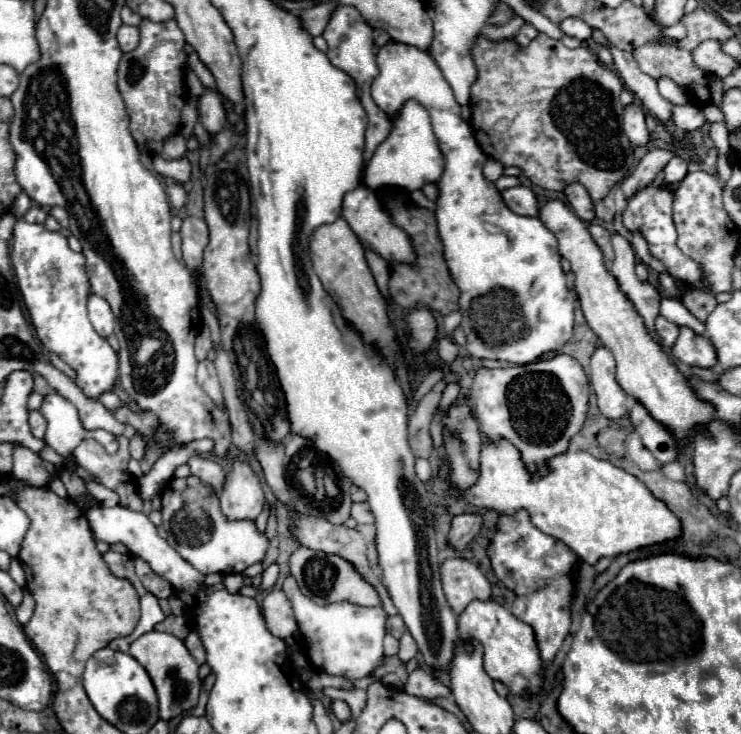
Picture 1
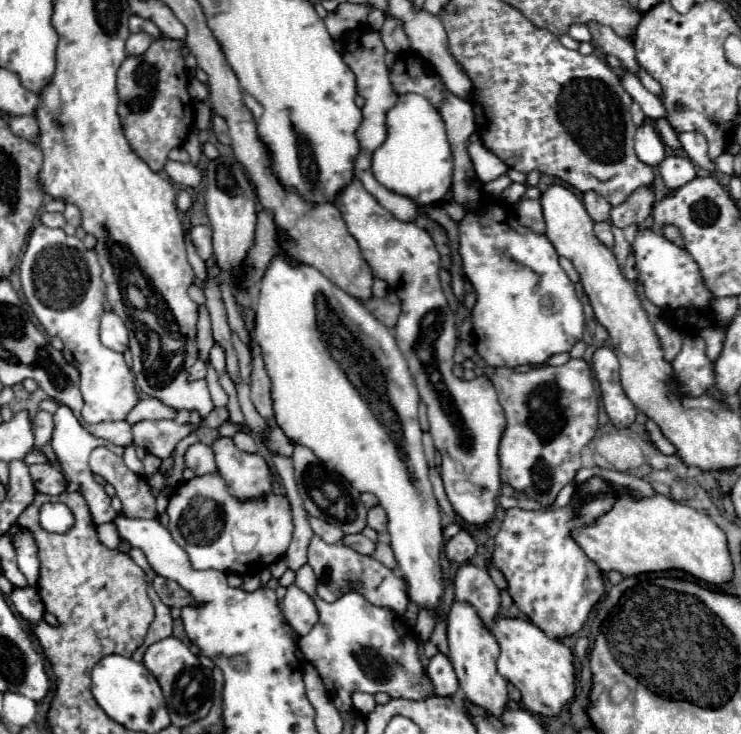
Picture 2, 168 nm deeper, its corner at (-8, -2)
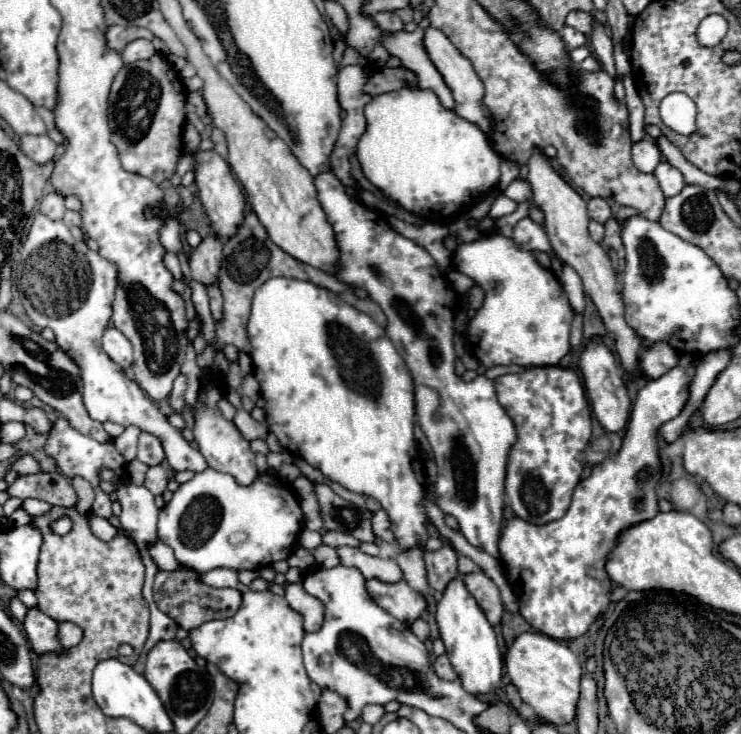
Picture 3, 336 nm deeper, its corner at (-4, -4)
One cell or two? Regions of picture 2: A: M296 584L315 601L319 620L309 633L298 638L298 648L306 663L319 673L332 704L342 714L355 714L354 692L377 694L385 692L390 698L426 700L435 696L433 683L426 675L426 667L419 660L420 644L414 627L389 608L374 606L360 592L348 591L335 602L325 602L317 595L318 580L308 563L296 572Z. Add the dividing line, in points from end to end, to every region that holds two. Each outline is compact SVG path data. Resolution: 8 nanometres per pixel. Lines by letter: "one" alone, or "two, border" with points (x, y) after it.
A: one

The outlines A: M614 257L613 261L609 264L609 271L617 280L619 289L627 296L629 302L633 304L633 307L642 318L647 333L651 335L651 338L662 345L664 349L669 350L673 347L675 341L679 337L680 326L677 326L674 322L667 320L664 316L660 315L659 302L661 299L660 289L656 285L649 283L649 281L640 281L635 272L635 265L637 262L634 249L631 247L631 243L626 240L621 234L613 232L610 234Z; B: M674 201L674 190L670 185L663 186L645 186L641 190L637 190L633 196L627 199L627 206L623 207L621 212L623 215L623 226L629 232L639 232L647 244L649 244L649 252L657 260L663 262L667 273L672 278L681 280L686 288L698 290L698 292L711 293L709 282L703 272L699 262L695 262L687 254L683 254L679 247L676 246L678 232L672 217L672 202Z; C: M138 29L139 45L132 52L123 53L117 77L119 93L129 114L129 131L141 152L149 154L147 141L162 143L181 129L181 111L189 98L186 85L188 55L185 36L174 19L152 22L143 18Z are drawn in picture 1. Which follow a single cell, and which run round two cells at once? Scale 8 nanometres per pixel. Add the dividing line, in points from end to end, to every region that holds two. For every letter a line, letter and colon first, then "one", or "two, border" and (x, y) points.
A: two, border (660, 315), (654, 321), (654, 329), (662, 344)
B: one
C: one

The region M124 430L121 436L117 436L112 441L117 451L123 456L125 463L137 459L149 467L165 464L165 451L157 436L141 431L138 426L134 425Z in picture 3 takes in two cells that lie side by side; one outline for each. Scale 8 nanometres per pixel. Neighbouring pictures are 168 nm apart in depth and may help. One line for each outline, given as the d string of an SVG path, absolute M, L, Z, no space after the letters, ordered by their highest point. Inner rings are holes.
M131 425L124 428L124 432L121 436L112 439L115 448L121 456L123 456L125 463L131 462L136 459L136 451L138 451L138 437L141 433L141 429L138 426Z
M141 431L138 437L136 459L149 467L165 464L165 451L161 440L150 432Z

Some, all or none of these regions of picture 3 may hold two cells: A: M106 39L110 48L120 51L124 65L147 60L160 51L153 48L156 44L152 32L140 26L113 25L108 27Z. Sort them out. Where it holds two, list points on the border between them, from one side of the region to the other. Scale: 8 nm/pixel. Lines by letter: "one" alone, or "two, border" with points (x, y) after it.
A: two, border (154, 42), (145, 38), (132, 39), (122, 51)

